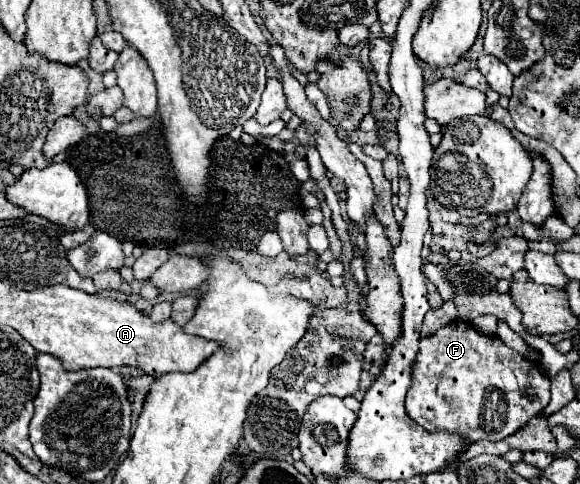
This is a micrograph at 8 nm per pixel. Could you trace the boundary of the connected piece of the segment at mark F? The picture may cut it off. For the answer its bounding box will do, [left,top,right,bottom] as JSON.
[406,321,550,441]

